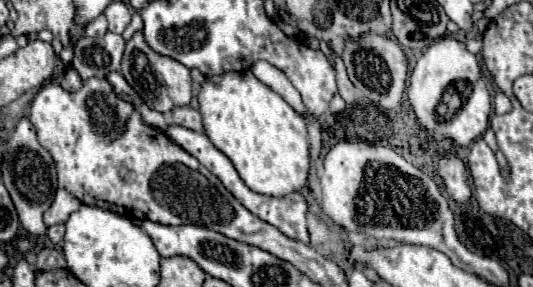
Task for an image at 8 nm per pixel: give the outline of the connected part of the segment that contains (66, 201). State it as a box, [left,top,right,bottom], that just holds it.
[44,188,80,226]

